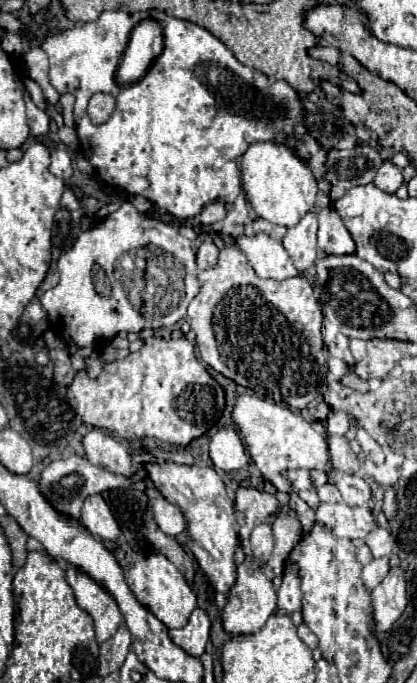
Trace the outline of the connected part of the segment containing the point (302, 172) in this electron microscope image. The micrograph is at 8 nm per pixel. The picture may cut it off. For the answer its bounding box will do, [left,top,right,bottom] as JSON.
[241,141,319,227]

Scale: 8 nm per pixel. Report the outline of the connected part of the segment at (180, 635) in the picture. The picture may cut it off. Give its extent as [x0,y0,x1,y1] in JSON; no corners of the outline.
[169,609,209,657]

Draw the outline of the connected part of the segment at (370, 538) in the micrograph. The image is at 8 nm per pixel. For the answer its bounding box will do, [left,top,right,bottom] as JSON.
[365,529,391,557]

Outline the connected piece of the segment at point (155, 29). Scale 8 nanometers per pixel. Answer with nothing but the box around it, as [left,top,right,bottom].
[117,19,163,85]

